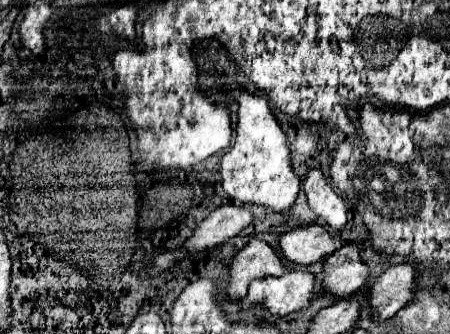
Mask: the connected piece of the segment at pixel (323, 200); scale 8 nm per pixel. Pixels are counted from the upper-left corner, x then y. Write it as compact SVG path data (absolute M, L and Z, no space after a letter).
M310 169L304 181L304 193L308 197L310 209L334 231L340 231L346 225L346 203L344 199L328 185L320 169Z

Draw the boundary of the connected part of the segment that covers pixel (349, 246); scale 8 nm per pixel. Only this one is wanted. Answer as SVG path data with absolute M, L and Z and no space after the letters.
M346 243L324 259L322 293L344 297L360 291L366 285L368 265L360 257L356 243Z

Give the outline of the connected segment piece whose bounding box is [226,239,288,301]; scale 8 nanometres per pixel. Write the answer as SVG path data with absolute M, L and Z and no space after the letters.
M250 239L250 243L240 249L232 259L230 259L230 277L228 277L228 287L226 295L230 301L236 301L238 297L244 297L248 291L248 285L256 277L266 277L266 275L282 275L288 271L282 263L282 259L274 253L268 243L260 239Z

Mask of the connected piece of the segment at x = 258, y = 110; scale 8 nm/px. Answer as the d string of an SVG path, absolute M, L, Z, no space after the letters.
M232 87L230 95L238 101L240 105L238 117L242 119L238 121L238 129L236 129L238 135L236 135L234 147L222 157L222 163L220 163L224 189L230 197L242 203L262 205L274 213L282 213L294 205L300 191L300 179L292 171L286 135L276 123L274 115L270 113L266 99L244 93L238 87Z

